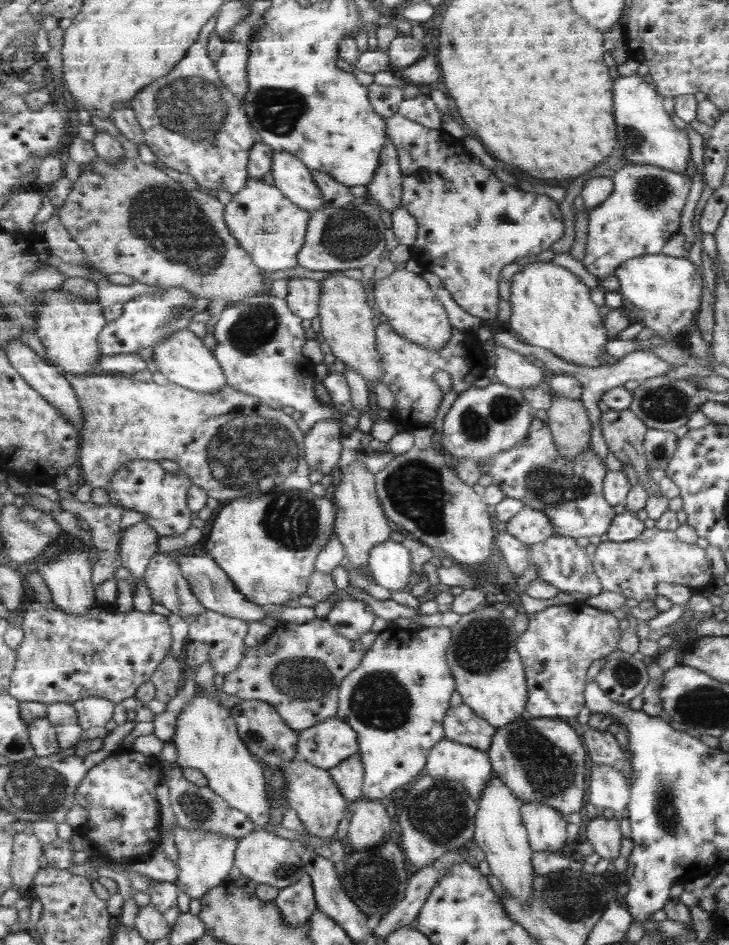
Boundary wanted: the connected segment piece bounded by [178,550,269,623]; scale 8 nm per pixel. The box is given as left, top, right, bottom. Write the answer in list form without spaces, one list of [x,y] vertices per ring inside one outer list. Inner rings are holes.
[[[190,550],[180,552],[180,563],[182,563],[182,571],[184,575],[188,577],[190,583],[194,587],[194,593],[198,595],[200,601],[209,608],[222,614],[230,616],[230,618],[242,618],[246,622],[262,622],[264,618],[268,618],[269,610],[267,607],[260,605],[260,603],[252,602],[246,594],[244,594],[234,579],[230,577],[227,570],[224,570],[223,566],[220,566],[219,562],[210,555],[207,556],[195,556]]]

